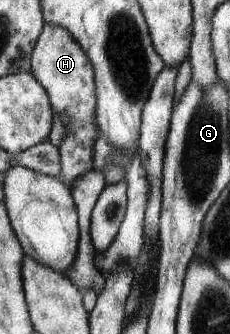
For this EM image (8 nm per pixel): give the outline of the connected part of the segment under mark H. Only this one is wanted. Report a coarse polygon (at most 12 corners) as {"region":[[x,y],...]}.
{"region":[[44,23],[31,73],[70,118],[59,148],[68,187],[93,168],[97,96],[87,54]]}

